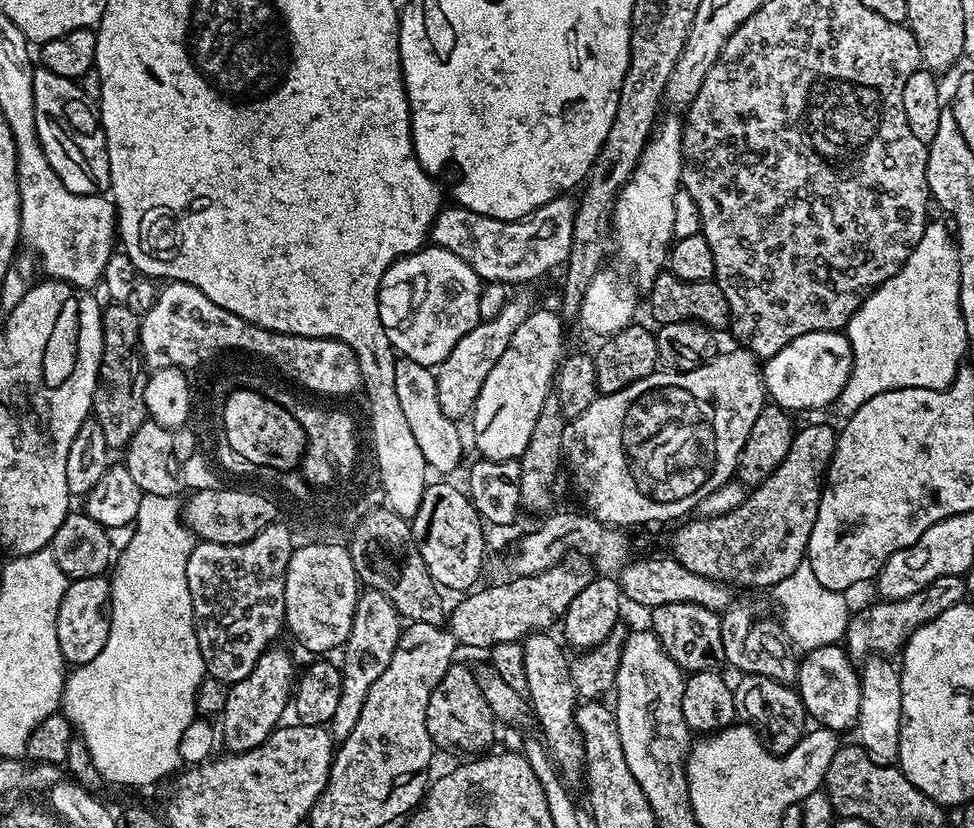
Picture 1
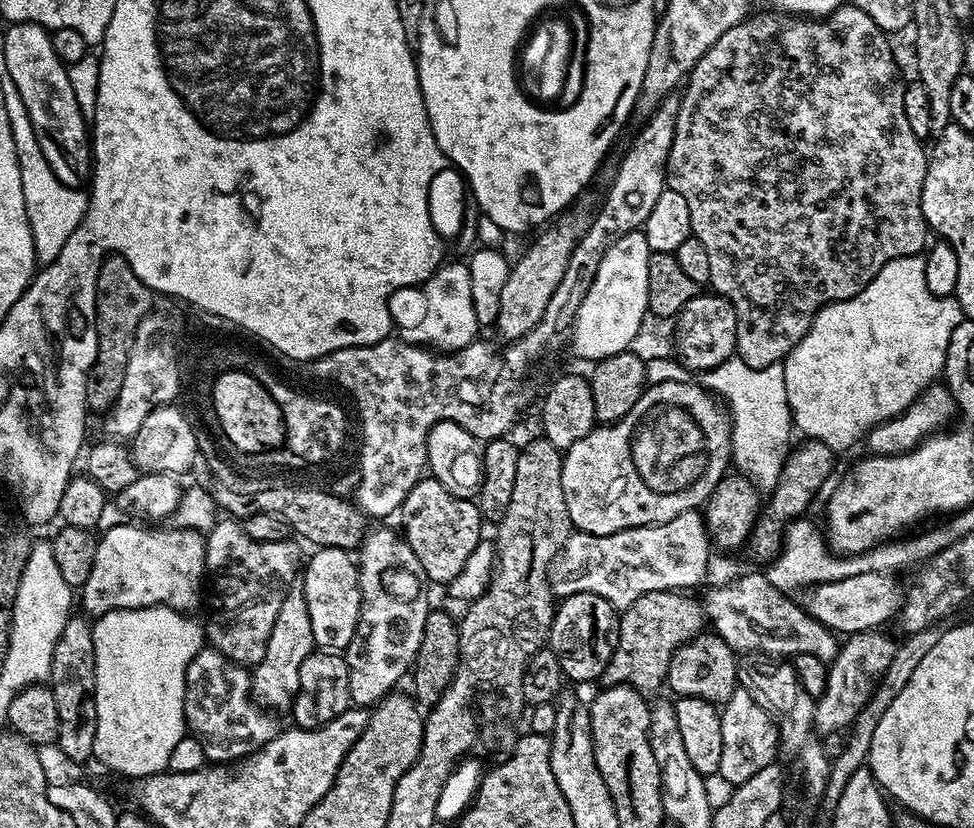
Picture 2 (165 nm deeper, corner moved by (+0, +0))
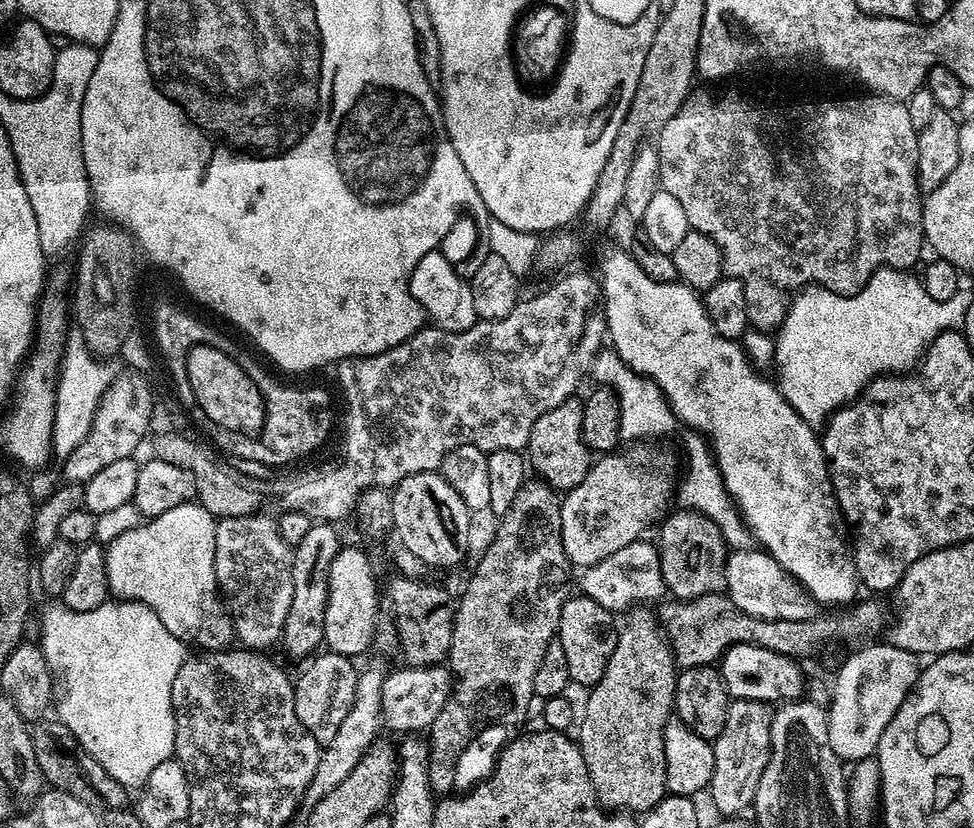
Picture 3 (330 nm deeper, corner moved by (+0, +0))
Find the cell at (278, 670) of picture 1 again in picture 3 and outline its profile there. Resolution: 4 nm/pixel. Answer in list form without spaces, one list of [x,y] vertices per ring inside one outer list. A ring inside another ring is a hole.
[[[314,522],[310,531],[302,537],[302,542],[292,548],[294,599],[290,601],[290,610],[286,614],[279,643],[284,644],[285,650],[296,660],[303,661],[311,657],[324,644],[328,571],[330,562],[334,562],[342,547],[340,536],[334,529],[336,528],[331,523]]]

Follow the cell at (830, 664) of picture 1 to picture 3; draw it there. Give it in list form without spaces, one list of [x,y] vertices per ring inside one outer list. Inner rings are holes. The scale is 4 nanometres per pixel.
[[[735,644],[724,651],[718,661],[718,671],[732,700],[761,700],[772,706],[777,702],[799,700],[805,695],[804,672],[791,656],[774,654],[753,644]]]

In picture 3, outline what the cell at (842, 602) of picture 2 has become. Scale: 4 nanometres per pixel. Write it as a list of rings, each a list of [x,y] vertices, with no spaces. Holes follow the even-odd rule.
[[[751,547],[737,548],[729,551],[728,559],[724,561],[726,595],[732,599],[734,606],[738,606],[738,610],[746,614],[754,614],[758,618],[770,618],[771,620],[809,620],[818,615],[816,599],[809,595],[785,568],[778,566],[767,552],[752,551]]]

